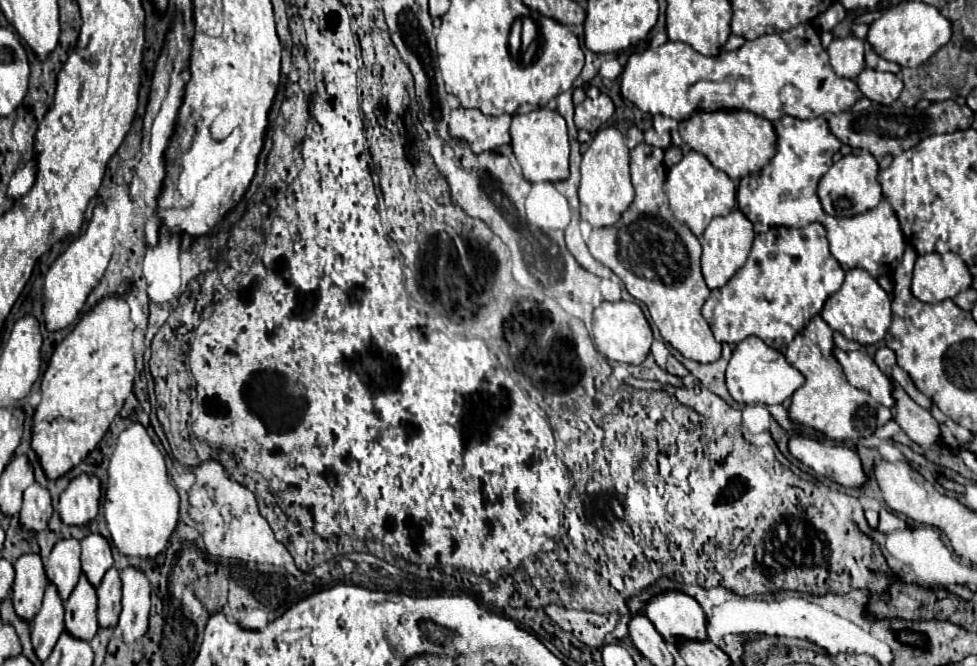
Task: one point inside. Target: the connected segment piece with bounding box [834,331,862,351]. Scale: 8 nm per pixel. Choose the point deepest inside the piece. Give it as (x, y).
(845, 344)

